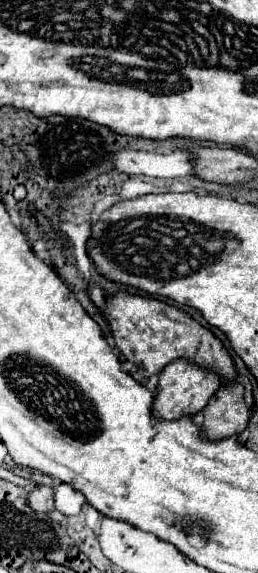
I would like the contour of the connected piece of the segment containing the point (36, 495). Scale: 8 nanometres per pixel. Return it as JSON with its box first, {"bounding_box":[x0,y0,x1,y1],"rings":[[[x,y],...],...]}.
{"bounding_box":[27,485,63,523],"rings":[[[39,485],[35,487],[31,493],[29,493],[29,499],[27,499],[29,507],[37,513],[47,513],[55,523],[59,523],[63,519],[63,515],[55,509],[53,505],[53,489],[47,487],[47,485]]]}

